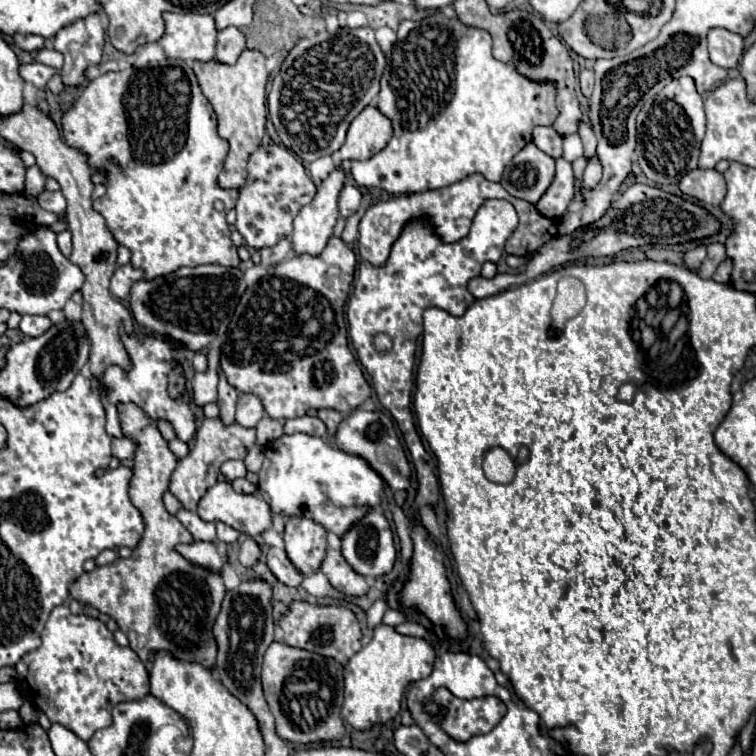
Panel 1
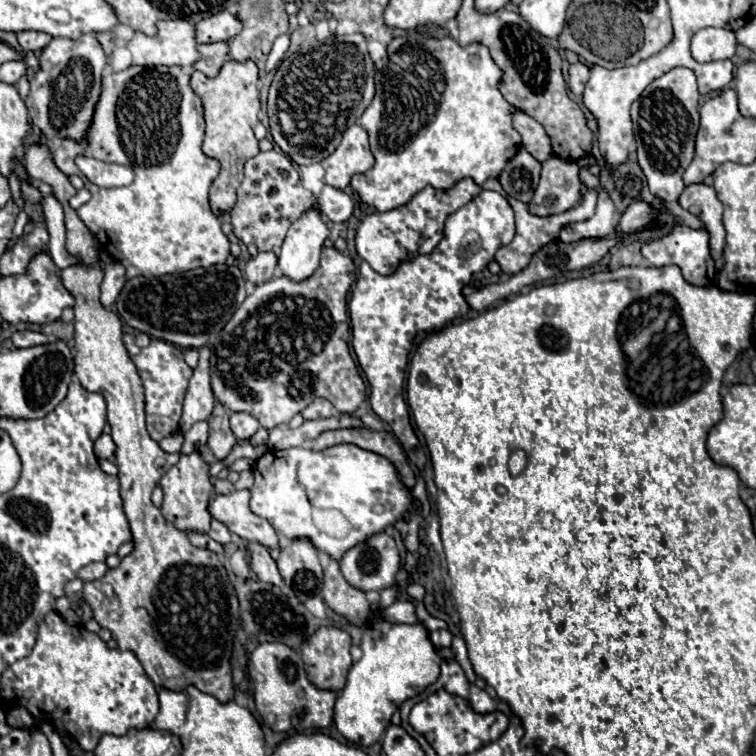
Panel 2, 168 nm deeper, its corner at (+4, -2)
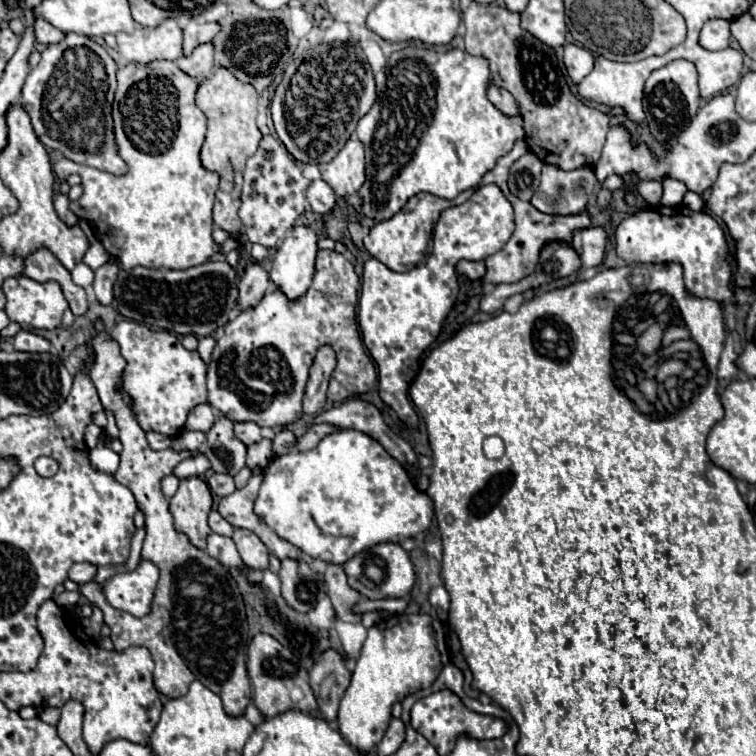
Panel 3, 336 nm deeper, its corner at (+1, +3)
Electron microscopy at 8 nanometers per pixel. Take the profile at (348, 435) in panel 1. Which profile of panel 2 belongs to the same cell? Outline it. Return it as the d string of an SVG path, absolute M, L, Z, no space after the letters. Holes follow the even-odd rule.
M366 427L324 431L320 437L316 437L312 441L312 449L314 451L322 451L322 449L328 449L328 447L340 445L340 443L352 443L352 445L358 445L358 447L362 447L366 451L372 451L372 453L378 453L378 455L386 457L398 469L400 481L402 481L402 485L406 489L412 489L416 485L414 471L410 469L408 459L406 459L400 443L396 441L396 437L392 433L374 431L374 429L366 429Z

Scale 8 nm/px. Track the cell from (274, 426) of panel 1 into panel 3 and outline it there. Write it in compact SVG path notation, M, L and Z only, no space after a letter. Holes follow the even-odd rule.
M261 440L253 446L249 446L247 450L247 466L253 472L259 472L263 468L267 468L267 464L271 462L271 440Z

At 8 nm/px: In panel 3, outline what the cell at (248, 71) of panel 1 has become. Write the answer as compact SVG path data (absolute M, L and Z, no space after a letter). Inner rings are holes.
M217 68L207 82L199 84L199 90L197 90L197 106L207 116L207 136L201 148L201 164L207 170L217 172L221 176L217 200L213 208L213 222L225 232L229 232L229 236L237 240L239 248L243 248L241 224L237 216L237 210L241 206L239 196L241 196L241 184L243 184L243 168L247 158L255 154L261 140L261 132L255 124L257 98L259 94L255 92L255 88L249 84L241 84L227 68Z

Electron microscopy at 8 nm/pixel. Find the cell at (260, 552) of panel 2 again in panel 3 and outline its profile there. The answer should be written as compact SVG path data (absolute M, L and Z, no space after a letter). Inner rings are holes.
M235 528L233 532L233 542L241 554L241 560L249 566L249 568L267 568L267 560L269 560L269 552L265 548L265 544L249 530L243 528Z

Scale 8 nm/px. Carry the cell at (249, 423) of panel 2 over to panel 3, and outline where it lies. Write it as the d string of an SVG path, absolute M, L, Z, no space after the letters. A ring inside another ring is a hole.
M237 422L235 424L235 436L245 444L245 446L251 446L255 442L259 442L263 436L261 436L261 428L257 424L251 424L251 422Z

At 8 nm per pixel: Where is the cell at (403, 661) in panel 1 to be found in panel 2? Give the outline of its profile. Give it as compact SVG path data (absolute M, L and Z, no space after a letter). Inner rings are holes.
M376 619L366 627L360 649L362 659L350 667L346 685L336 699L334 723L350 743L368 747L380 739L394 711L406 699L418 695L438 679L440 657L424 625L392 625L384 619Z

